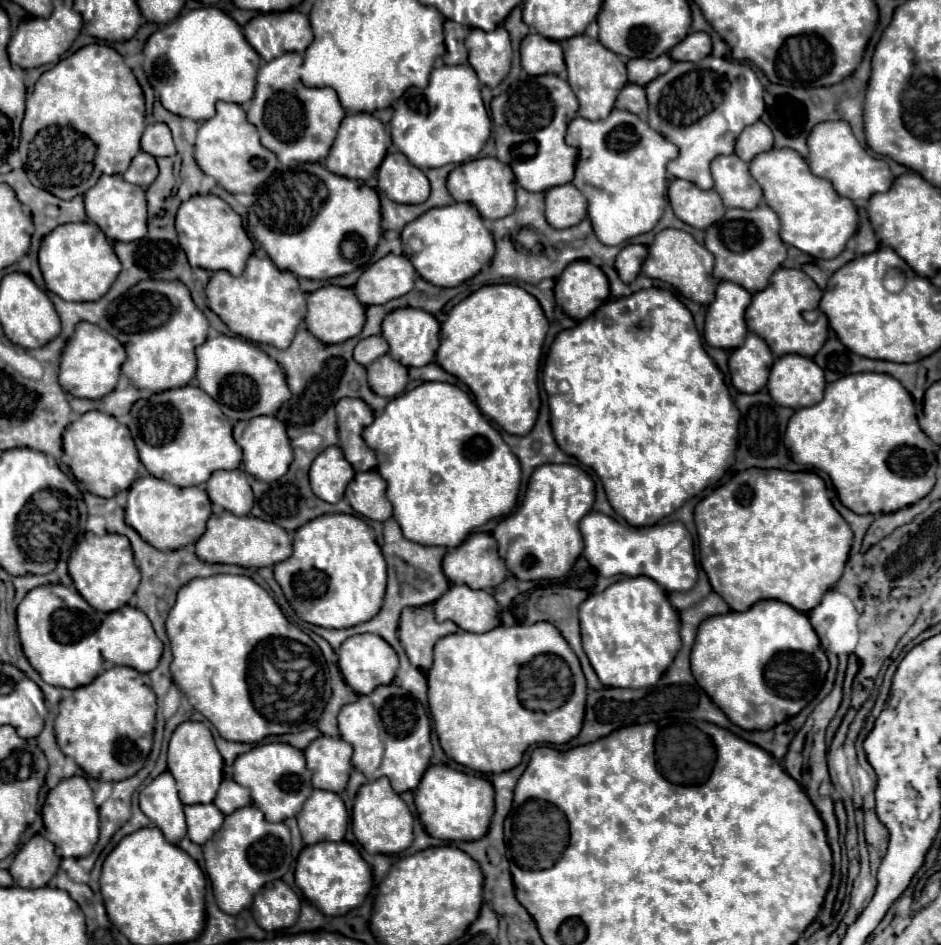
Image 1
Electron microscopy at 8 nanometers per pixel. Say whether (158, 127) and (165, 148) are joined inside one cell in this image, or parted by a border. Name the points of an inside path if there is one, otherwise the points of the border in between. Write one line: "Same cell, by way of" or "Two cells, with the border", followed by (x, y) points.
Same cell, by way of (164, 138)

